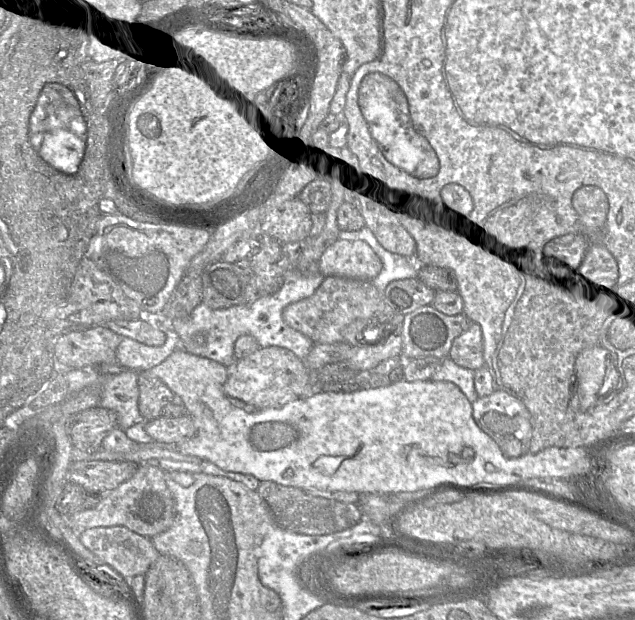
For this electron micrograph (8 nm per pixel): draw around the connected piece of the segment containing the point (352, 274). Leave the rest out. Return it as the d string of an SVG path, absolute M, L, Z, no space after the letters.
M338 239L322 254L319 272L323 276L341 276L361 281L373 281L382 269L382 262L363 241Z

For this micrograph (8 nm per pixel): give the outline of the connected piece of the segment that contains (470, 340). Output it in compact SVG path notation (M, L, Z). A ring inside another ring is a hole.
M471 323L466 331L454 339L448 357L457 365L473 371L484 366L483 336L479 324Z

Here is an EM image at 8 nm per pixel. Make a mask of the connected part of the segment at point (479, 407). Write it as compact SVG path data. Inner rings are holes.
M494 390L490 395L479 397L472 403L472 414L478 427L489 435L504 453L521 449L525 441L530 444L531 416L524 403L515 396L503 390Z

